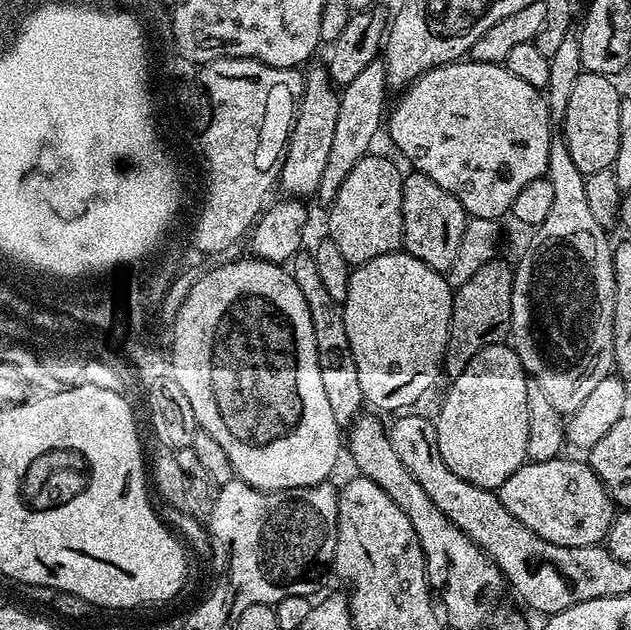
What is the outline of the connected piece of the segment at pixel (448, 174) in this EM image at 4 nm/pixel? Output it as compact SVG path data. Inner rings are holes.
M457 60L448 62L444 66L436 66L433 70L427 70L425 74L418 75L412 82L408 83L404 94L396 102L396 107L391 107L386 118L386 134L392 137L392 142L413 162L415 169L421 174L430 176L434 184L446 188L462 204L465 215L474 218L490 218L500 220L503 214L507 215L514 204L514 196L530 184L530 180L538 180L548 173L548 157L550 156L550 144L554 134L548 128L548 103L541 91L534 89L526 80L518 80L514 72L510 72L502 64L494 62L473 62L471 60Z

